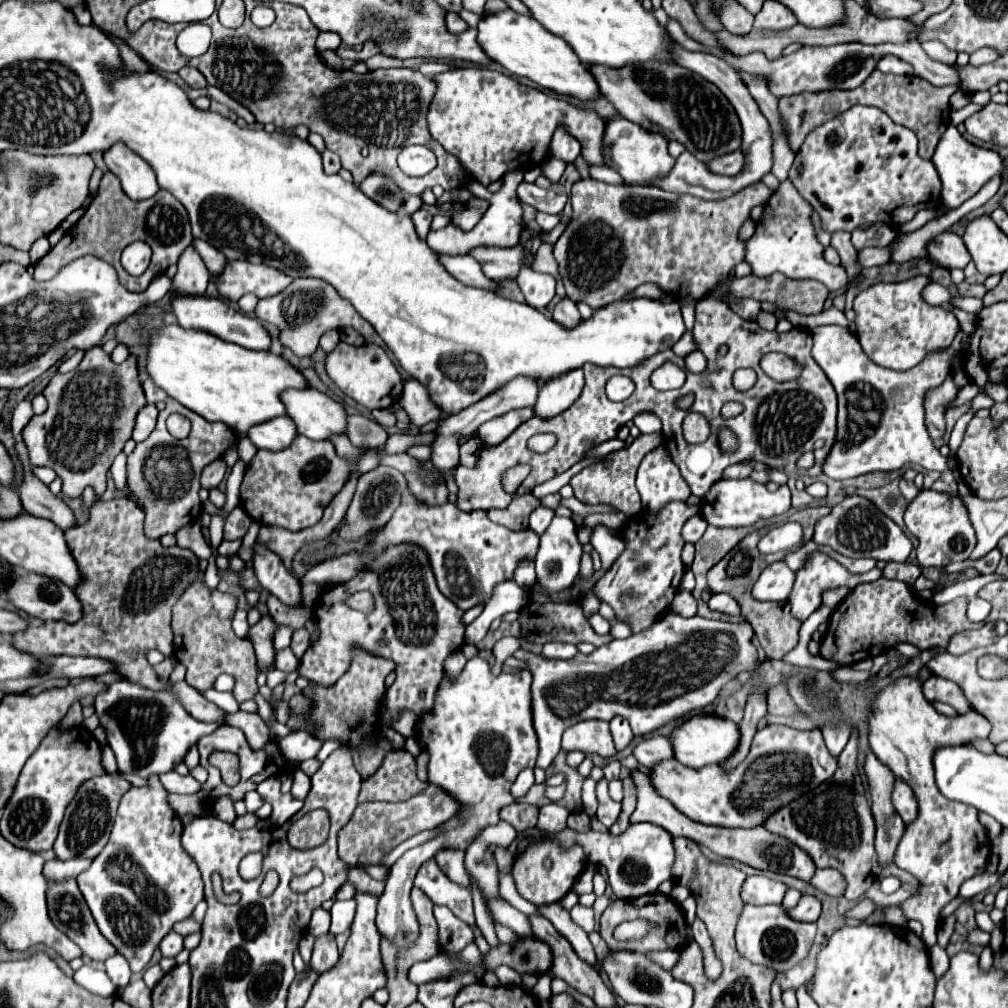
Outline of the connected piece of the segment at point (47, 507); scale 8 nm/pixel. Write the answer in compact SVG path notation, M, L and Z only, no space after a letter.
M16 440L16 454L18 460L22 464L24 470L24 478L20 482L20 500L22 506L32 514L32 516L40 516L46 520L52 520L56 526L60 526L62 530L68 530L70 526L76 524L72 510L66 506L66 502L60 496L54 496L46 484L42 484L30 466L28 460L28 452L22 440Z

